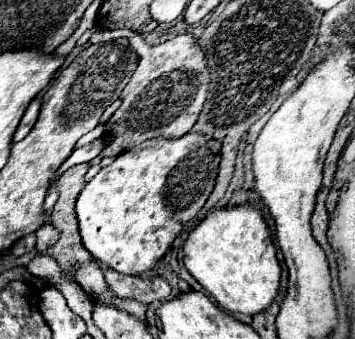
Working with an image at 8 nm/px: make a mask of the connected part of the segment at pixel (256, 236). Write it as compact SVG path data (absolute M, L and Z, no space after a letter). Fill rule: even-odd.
M234 205L208 213L184 241L184 267L188 273L216 299L216 303L232 313L260 313L270 307L280 287L280 263L268 225L258 207Z

